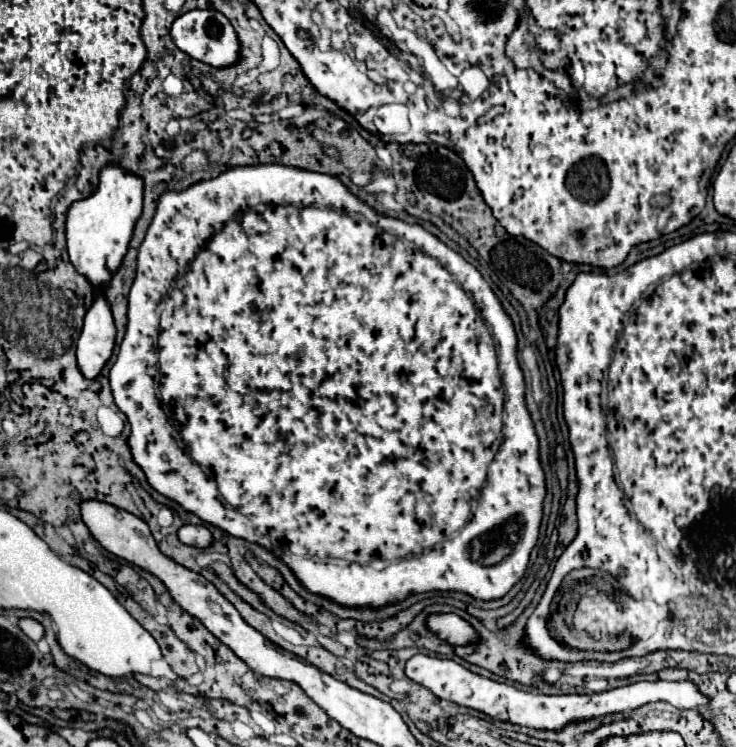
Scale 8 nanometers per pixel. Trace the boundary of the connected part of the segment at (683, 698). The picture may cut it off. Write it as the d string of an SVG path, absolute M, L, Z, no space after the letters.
M417 654L407 660L405 664L405 674L413 682L429 688L437 698L451 700L459 706L475 708L493 720L503 720L519 726L529 726L529 728L545 728L545 730L561 730L565 724L573 720L587 720L593 716L603 716L603 714L629 714L631 710L647 704L647 702L657 702L665 700L677 708L701 708L709 706L709 696L705 696L699 686L691 680L681 680L681 682L671 682L671 680L655 680L655 682L635 682L627 684L621 688L613 688L607 692L597 692L597 694L533 694L519 690L515 686L499 684L495 680L483 678L479 674L469 672L461 664L453 660L443 660L443 658L429 658L425 654Z

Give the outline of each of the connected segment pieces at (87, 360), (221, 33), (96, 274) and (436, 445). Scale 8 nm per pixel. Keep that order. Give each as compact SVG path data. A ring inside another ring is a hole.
M97 292L93 306L85 314L85 326L77 342L77 364L85 378L93 380L111 358L115 346L115 324L109 304L101 292Z
M189 10L181 16L171 26L171 38L179 50L189 54L195 60L201 60L205 64L223 68L231 66L237 62L237 52L239 52L239 40L237 34L231 26L231 22L217 10Z
M107 164L99 172L99 184L91 196L71 204L67 212L67 250L71 264L97 290L111 280L119 268L143 206L143 180L119 164Z
M283 164L235 166L235 168L229 168L227 172L219 174L217 178L201 180L201 182L189 186L183 192L165 192L165 194L161 194L161 198L157 202L157 212L153 216L153 222L151 222L151 226L149 226L149 230L145 234L145 240L143 240L143 244L139 248L137 276L135 276L135 282L131 286L131 292L129 292L127 330L125 330L125 338L123 338L123 342L119 346L117 360L115 360L115 364L113 364L111 372L109 372L109 382L111 382L111 390L113 390L113 396L115 396L117 408L127 416L127 420L131 424L131 434L127 438L127 444L131 448L135 464L141 466L141 470L145 472L147 482L159 494L163 494L169 500L181 504L187 512L193 512L193 514L199 512L199 518L203 522L207 522L207 524L211 524L211 526L235 536L235 538L243 538L243 540L255 542L255 544L271 550L279 560L283 560L293 570L297 580L311 594L319 594L319 596L323 596L323 598L327 598L327 600L331 600L331 602L335 602L339 606L345 606L345 608L383 608L383 606L389 606L389 604L403 602L411 594L423 594L423 592L433 592L433 590L463 592L463 594L469 594L469 596L473 596L477 600L489 602L489 600L503 598L521 580L521 576L527 570L529 554L535 548L537 538L539 538L539 528L541 528L541 520L543 520L543 500L545 500L547 488L545 488L545 472L543 472L541 458L539 458L539 438L537 438L531 414L529 414L527 404L525 404L525 378L523 378L523 370L521 370L519 360L517 360L517 334L515 334L513 322L511 322L509 314L505 312L505 308L501 306L501 302L497 300L497 296L491 290L491 286L483 280L483 276L469 262L463 260L461 254L457 254L455 250L445 246L437 236L433 236L431 232L427 232L419 224L407 224L407 222L403 222L399 218L381 216L371 206L367 206L363 200L359 200L355 194L351 194L349 188L337 176L323 174L323 172L311 172L311 170L303 170L303 168L293 168L293 166L283 166ZM155 380L159 382L161 402L165 406L169 406L169 416L163 412L163 408L159 406L159 400L155 396ZM173 428L181 436L185 448L181 448L177 444L177 440L173 438ZM473 500L477 500L477 508L475 510L471 506ZM375 558L389 560L389 562L399 560L399 564L387 566L385 570L373 570L367 564L371 560L375 560ZM333 560L343 560L343 562L347 562L347 566L331 566Z

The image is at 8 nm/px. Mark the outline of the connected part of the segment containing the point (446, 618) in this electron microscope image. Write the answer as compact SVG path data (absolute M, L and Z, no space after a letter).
M437 614L437 616L429 616L427 626L431 632L435 632L441 640L447 640L449 644L469 644L473 640L477 640L475 630L461 620L455 614Z

